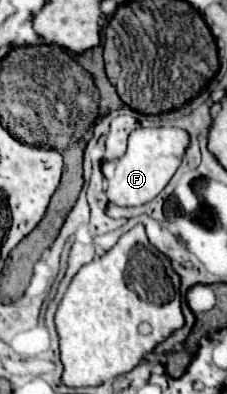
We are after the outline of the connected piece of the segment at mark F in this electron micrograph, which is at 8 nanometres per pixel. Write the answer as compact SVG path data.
M178 127L134 129L128 137L128 149L124 157L116 163L114 177L108 181L106 189L108 201L120 207L136 207L152 201L172 179L186 147L188 147L188 133Z

